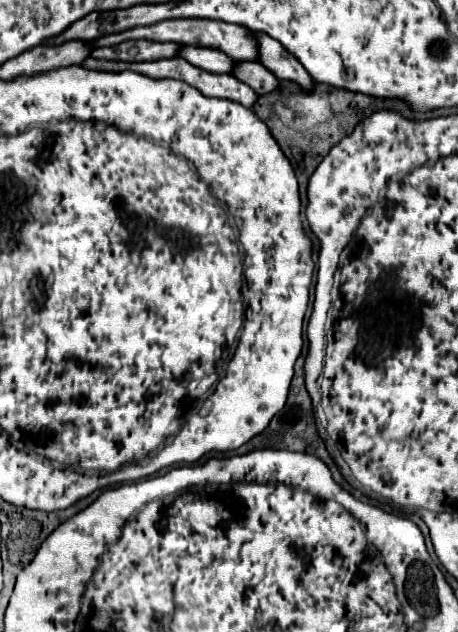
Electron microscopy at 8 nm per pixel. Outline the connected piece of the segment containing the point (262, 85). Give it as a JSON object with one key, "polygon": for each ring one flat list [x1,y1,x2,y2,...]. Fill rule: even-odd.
{"polygon":[[236,61,232,67,232,75,238,81,252,87,258,95,270,93,272,89,278,87,278,79,272,73,268,73,268,69,264,69,256,61]]}

